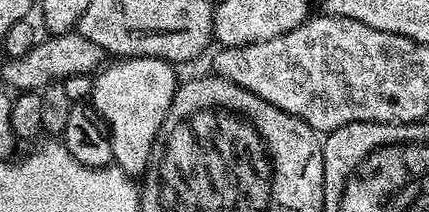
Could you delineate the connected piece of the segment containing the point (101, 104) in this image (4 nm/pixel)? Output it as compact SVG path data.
M136 56L115 58L110 62L93 76L92 107L108 128L116 166L125 175L142 177L150 165L156 133L160 125L164 125L164 117L168 117L168 109L172 105L172 97L178 92L180 79L174 76L175 64L165 59Z

